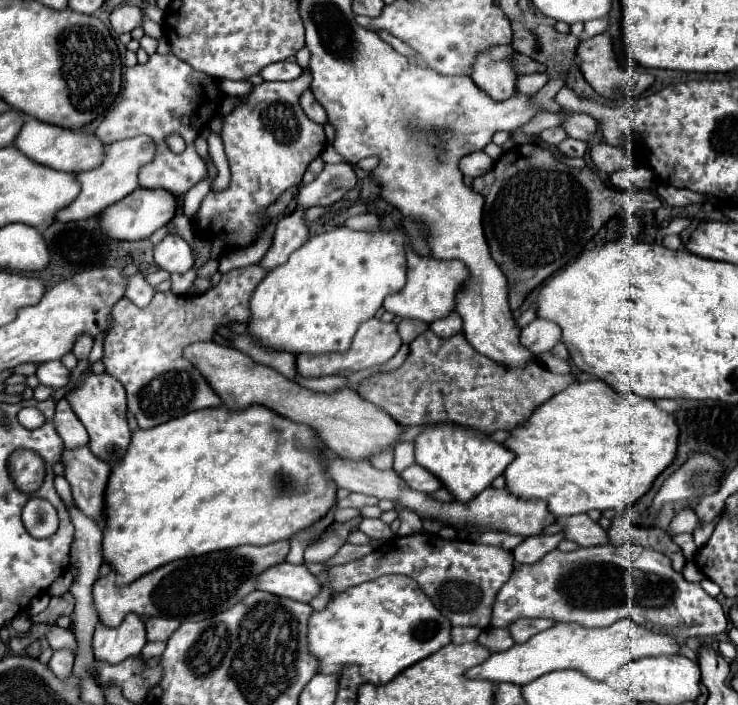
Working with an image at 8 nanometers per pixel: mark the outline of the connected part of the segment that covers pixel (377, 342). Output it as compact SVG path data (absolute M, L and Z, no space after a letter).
M373 317L365 323L359 325L353 343L349 347L349 351L345 353L319 353L319 355L305 355L301 353L297 357L297 371L305 377L321 377L321 375L349 375L361 369L369 369L375 365L383 365L387 359L391 359L399 347L401 347L401 337L397 333L397 325L395 323L383 323L381 319Z

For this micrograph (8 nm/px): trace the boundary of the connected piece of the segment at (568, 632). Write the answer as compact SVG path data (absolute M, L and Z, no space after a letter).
M629 617L623 621L617 621L609 627L601 629L585 629L575 623L557 623L555 627L541 631L533 635L529 641L521 645L513 645L507 651L493 653L487 661L481 665L471 667L465 677L467 679L487 679L491 683L513 683L513 685L525 685L533 679L557 671L557 669L577 669L585 673L591 679L603 681L609 673L613 673L617 667L643 657L657 657L657 655L675 655L679 651L679 643L661 633L647 631L639 627Z

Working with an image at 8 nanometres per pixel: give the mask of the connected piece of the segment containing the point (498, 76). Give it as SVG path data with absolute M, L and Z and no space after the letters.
M495 45L479 53L479 57L475 57L475 65L471 67L471 79L475 81L475 85L497 101L507 99L515 93L517 77L507 63L507 55L511 53L511 45Z

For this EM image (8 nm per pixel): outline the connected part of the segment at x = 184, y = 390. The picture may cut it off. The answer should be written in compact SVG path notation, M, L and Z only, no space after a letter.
M249 265L225 273L219 285L203 295L177 297L167 291L155 293L151 305L145 309L133 305L127 297L113 307L115 323L103 341L103 365L107 375L125 387L127 405L135 413L139 429L151 429L191 411L221 405L221 397L213 393L203 373L183 357L183 349L191 343L213 341L219 327L233 323L247 325L251 319L251 293L267 273L261 265Z

